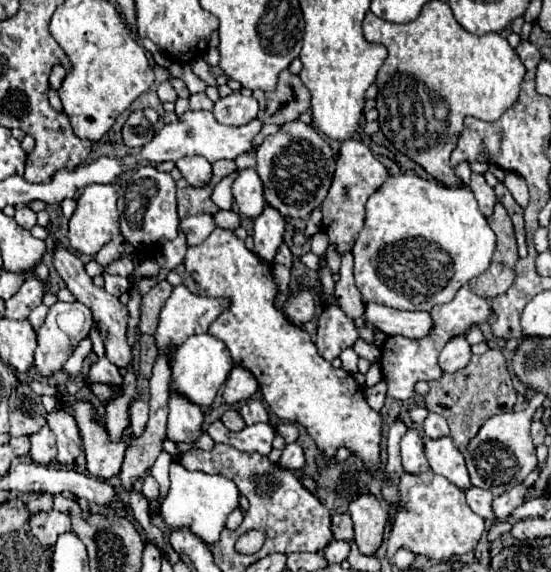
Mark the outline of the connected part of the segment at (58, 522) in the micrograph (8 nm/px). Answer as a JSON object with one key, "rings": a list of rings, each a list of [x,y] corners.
{"rings":[[[51,510],[51,512],[37,512],[31,516],[31,534],[43,546],[53,546],[57,536],[63,532],[71,532],[71,520],[67,518],[67,514]]]}

